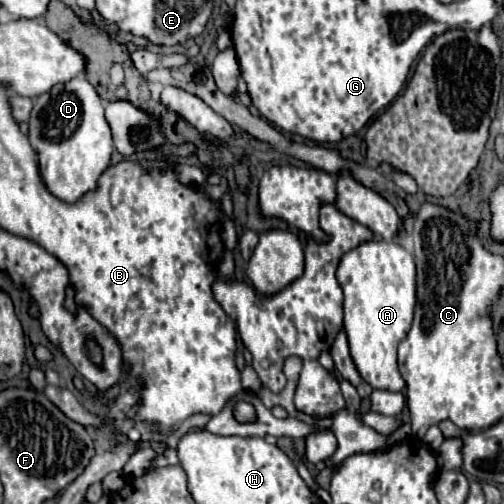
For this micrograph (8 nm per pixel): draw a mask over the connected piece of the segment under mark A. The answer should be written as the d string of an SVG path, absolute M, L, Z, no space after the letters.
M363 242L361 246L345 254L345 258L341 258L337 280L341 282L345 296L343 326L349 338L351 358L361 378L369 382L371 388L383 388L393 392L405 390L405 380L397 366L397 346L411 328L417 302L417 274L413 254L397 242Z

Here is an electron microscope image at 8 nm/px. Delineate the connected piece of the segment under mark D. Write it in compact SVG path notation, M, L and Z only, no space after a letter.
M85 76L73 78L65 86L55 86L49 94L35 98L29 120L29 140L39 154L41 174L49 192L63 202L77 202L87 192L97 190L99 178L111 166L113 138L105 118L103 102Z

